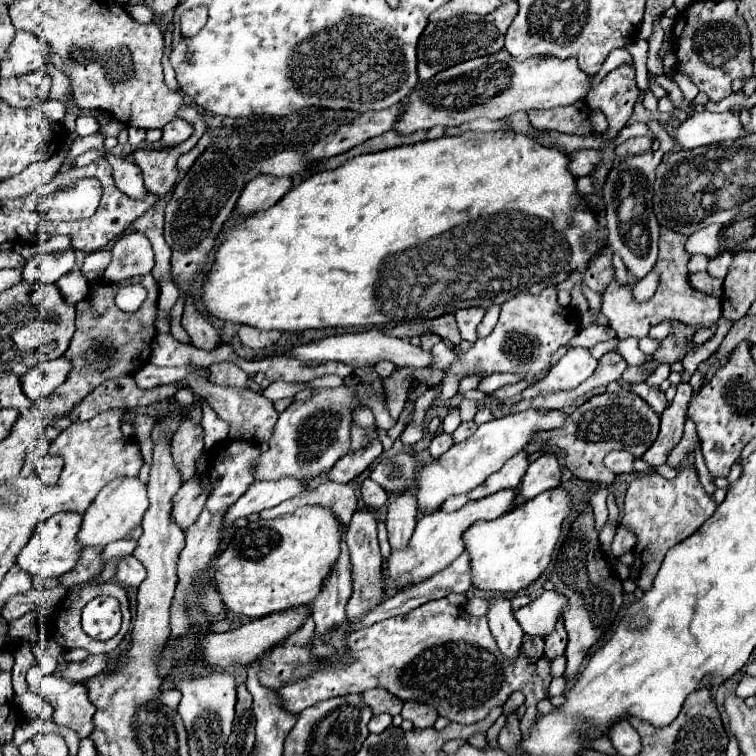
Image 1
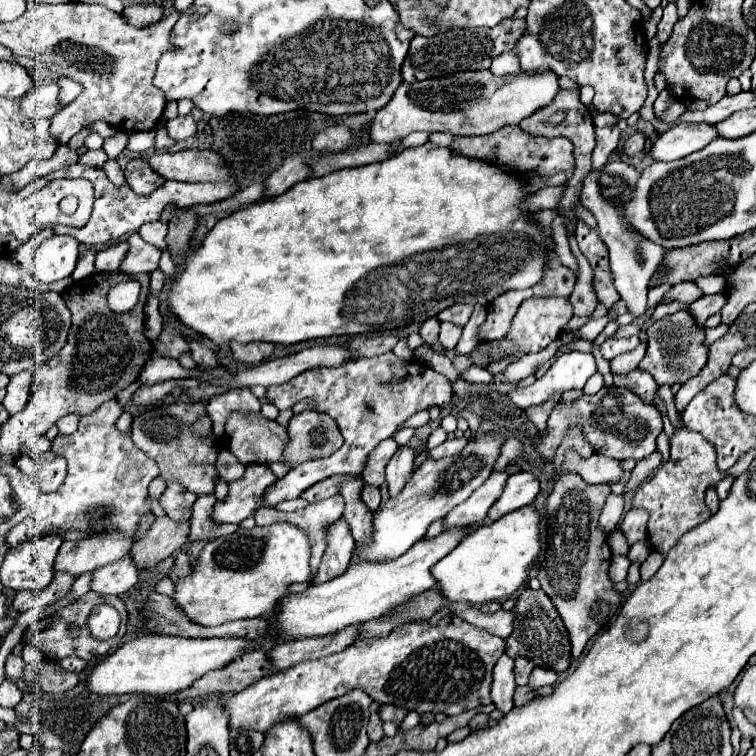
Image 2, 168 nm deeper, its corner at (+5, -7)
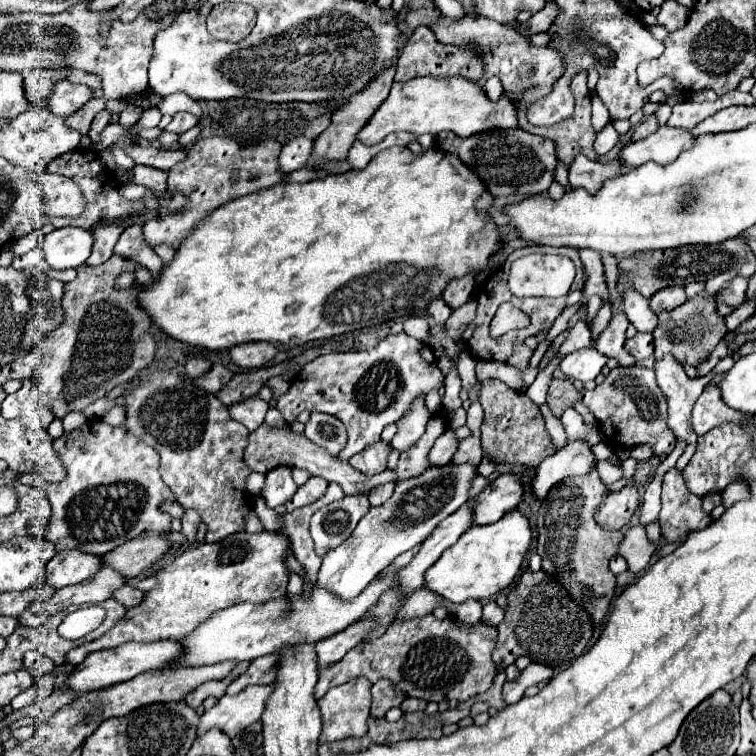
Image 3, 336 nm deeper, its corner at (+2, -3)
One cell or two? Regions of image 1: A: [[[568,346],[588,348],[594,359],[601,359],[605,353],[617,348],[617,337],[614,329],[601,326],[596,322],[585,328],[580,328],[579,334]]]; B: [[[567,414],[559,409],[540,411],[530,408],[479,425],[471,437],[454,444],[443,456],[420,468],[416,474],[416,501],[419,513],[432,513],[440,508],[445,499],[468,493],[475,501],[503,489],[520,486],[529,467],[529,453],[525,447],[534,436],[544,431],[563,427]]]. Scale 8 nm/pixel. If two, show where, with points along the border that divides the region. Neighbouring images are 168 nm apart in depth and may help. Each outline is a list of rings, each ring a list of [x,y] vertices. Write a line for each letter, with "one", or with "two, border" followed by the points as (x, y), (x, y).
A: two, border (615, 337), (599, 341), (588, 348)
B: two, border (524, 451), (517, 452), (468, 494)

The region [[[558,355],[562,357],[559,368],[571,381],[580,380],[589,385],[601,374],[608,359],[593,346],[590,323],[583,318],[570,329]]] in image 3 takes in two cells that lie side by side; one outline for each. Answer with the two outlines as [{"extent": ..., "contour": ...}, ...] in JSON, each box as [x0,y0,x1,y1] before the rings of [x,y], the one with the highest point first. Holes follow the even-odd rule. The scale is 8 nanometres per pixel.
[{"extent":[558,318,593,357],"contour":[[[580,318],[568,333],[569,335],[560,346],[561,348],[558,348],[558,355],[561,357],[577,349],[593,346],[590,323],[587,320]]]},{"extent":[559,346,608,385],"contour":[[[594,346],[580,348],[562,357],[559,368],[571,381],[580,380],[589,385],[601,374],[601,369],[608,359],[601,355]]]}]

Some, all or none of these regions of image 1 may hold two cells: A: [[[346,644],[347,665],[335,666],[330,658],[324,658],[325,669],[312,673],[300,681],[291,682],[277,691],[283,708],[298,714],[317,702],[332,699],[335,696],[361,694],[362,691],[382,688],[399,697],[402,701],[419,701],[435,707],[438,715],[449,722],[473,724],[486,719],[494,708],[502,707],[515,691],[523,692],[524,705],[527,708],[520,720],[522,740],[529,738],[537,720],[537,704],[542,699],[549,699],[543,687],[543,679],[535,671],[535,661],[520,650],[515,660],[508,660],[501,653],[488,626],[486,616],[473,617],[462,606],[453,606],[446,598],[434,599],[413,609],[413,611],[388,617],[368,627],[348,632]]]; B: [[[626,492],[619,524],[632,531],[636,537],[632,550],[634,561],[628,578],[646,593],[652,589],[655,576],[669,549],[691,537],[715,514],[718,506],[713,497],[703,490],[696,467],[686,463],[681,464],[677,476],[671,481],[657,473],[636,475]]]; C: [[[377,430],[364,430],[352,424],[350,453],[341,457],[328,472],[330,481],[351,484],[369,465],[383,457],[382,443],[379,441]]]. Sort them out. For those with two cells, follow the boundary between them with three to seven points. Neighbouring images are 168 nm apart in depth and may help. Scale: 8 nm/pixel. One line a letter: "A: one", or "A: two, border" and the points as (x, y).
A: one
B: one
C: two, border (377, 438), (372, 439), (364, 447), (350, 452)

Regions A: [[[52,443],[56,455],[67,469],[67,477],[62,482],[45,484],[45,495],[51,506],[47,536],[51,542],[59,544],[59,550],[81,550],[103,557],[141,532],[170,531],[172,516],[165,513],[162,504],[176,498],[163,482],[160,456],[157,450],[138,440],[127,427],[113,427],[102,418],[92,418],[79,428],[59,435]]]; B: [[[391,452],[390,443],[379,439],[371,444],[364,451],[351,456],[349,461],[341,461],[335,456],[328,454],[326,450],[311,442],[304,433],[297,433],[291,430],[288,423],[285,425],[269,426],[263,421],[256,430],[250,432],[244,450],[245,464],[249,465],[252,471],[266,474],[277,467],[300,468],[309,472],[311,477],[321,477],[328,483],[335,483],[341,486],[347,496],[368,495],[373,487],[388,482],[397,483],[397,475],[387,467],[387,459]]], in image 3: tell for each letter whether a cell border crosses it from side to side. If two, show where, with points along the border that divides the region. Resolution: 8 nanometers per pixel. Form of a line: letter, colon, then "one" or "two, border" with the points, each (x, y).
A: one
B: two, border (348, 463), (368, 475), (388, 469)

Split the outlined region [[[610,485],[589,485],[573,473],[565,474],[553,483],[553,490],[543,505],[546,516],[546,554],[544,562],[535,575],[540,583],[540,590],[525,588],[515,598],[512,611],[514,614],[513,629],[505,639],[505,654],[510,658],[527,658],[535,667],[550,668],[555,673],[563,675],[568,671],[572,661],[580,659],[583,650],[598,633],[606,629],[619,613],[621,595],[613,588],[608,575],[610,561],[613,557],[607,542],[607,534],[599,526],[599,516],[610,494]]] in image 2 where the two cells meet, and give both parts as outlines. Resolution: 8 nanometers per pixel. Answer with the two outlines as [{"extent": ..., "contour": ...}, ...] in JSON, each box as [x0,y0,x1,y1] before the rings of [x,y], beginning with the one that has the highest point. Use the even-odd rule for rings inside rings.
[{"extent":[535,473,621,659],"contour":[[[573,473],[565,474],[553,483],[553,490],[543,505],[543,514],[546,516],[546,554],[544,562],[535,575],[539,580],[542,591],[550,597],[564,621],[566,631],[570,637],[572,659],[580,659],[583,650],[598,633],[606,629],[619,613],[621,607],[621,595],[613,588],[612,580],[608,575],[610,561],[613,557],[611,548],[607,542],[607,534],[599,526],[599,516],[605,505],[606,497],[610,494],[610,485],[589,485]]]},{"extent":[505,588,572,675],"contour":[[[525,588],[515,598],[514,623],[510,636],[505,639],[505,654],[510,658],[527,658],[535,667],[550,668],[563,675],[572,664],[570,637],[558,610],[542,589]]]}]

